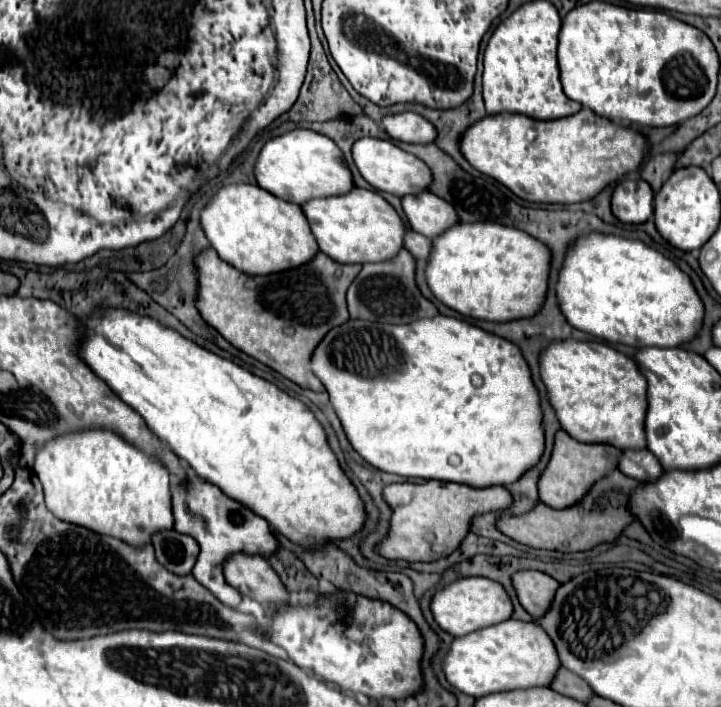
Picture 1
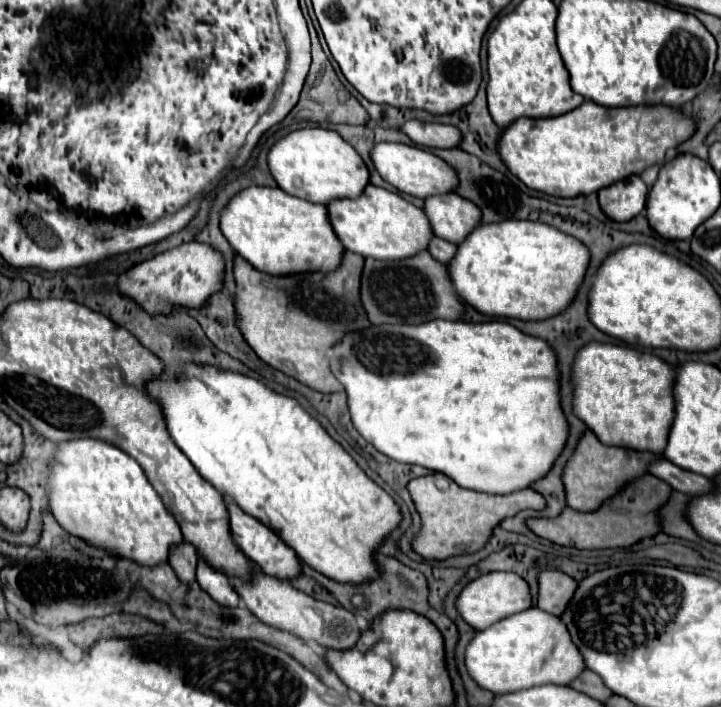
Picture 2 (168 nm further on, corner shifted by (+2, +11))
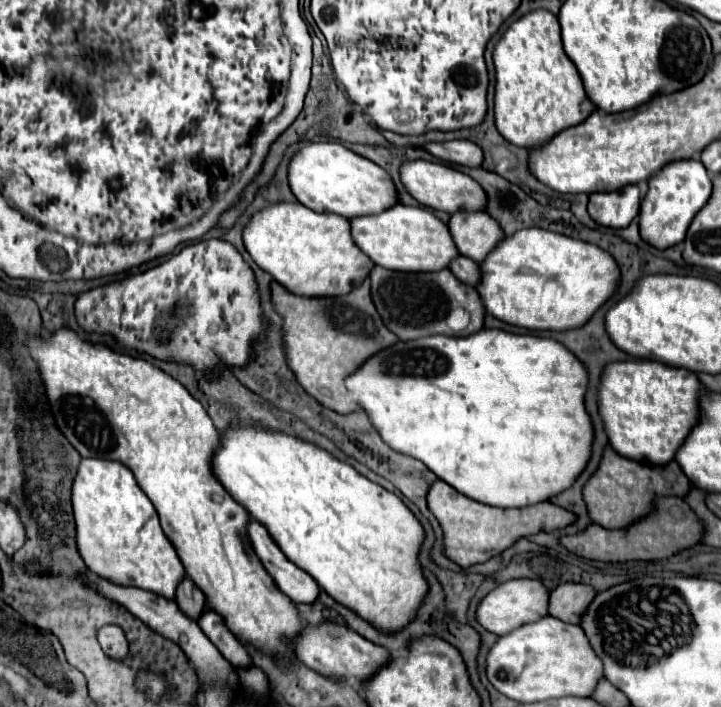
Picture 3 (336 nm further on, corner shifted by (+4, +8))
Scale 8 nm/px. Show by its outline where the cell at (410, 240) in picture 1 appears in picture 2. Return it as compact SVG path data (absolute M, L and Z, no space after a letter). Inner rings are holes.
M432 236L432 238L430 238L430 244L428 244L428 252L430 252L438 262L446 264L446 262L454 256L456 244L450 244L450 242L446 242L446 240L438 238L438 236Z

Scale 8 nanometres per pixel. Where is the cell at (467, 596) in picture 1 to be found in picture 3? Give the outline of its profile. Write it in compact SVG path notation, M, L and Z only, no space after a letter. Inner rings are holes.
M538 579L506 581L506 583L498 585L494 591L490 591L484 597L484 601L478 605L478 621L484 629L488 629L496 635L506 635L530 621L534 623L534 621L546 617L548 615L548 611L546 611L548 599L550 599L550 591Z

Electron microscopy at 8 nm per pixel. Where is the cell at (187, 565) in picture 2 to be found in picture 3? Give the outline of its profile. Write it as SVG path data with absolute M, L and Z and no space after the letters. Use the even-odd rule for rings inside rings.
M184 579L176 591L176 603L180 611L184 611L184 615L198 621L198 615L202 615L204 611L206 599L204 599L204 593L190 579Z

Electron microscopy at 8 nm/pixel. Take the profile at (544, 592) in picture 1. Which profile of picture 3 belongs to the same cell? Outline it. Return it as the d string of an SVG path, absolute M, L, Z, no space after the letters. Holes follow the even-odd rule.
M562 583L558 589L550 593L550 615L578 625L582 619L582 611L586 611L590 599L594 599L596 589L582 583Z

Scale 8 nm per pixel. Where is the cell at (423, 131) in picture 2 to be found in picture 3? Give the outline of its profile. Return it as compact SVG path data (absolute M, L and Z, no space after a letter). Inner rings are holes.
M446 141L446 143L430 143L426 149L442 159L464 167L480 167L482 165L482 149L470 141Z

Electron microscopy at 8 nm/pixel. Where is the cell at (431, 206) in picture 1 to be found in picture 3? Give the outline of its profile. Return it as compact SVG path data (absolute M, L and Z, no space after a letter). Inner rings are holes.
M484 211L454 213L448 227L460 255L466 255L476 263L482 263L482 259L506 237L502 227L498 227L498 223Z

